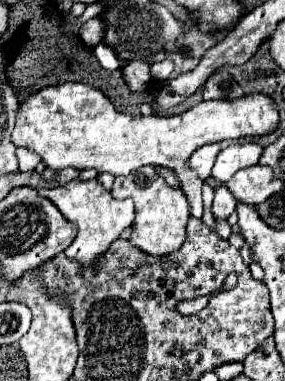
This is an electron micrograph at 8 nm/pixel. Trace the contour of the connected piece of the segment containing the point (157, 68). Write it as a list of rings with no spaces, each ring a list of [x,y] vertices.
[[[164,59],[161,62],[157,62],[150,65],[150,74],[152,79],[158,81],[165,81],[173,72],[174,64],[169,59]]]

